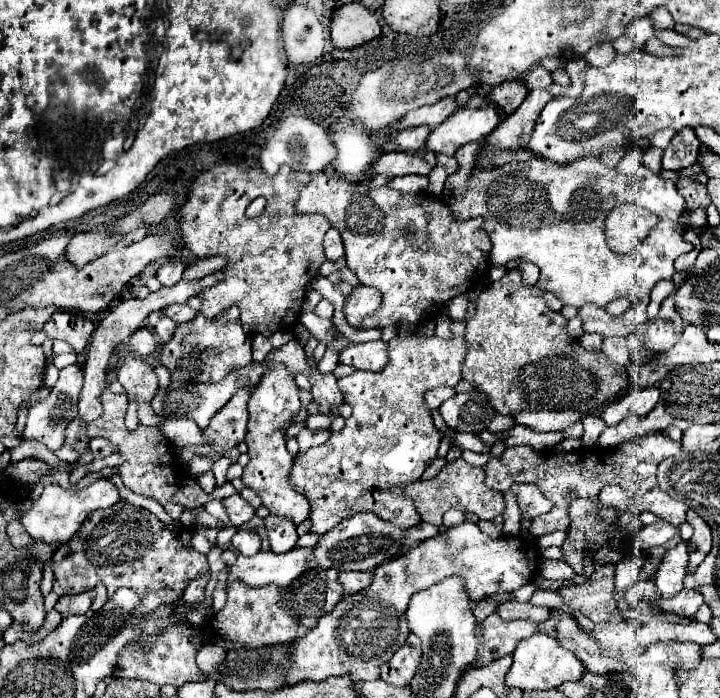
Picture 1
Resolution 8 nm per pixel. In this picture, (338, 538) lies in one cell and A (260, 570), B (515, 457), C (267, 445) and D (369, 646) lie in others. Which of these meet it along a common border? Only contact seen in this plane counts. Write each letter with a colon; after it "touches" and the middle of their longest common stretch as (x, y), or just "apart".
A: touches (312, 557)
B: apart
C: apart
D: touches (387, 560)

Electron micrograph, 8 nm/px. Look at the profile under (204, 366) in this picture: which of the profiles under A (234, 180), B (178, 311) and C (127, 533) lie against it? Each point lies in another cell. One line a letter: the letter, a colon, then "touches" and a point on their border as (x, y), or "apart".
A: touches (226, 309)
B: touches (189, 320)
C: apart

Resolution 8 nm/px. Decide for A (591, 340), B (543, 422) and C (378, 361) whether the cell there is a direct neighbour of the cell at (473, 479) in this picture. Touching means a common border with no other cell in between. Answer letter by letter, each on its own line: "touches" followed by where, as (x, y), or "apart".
A: apart
B: apart
C: apart

